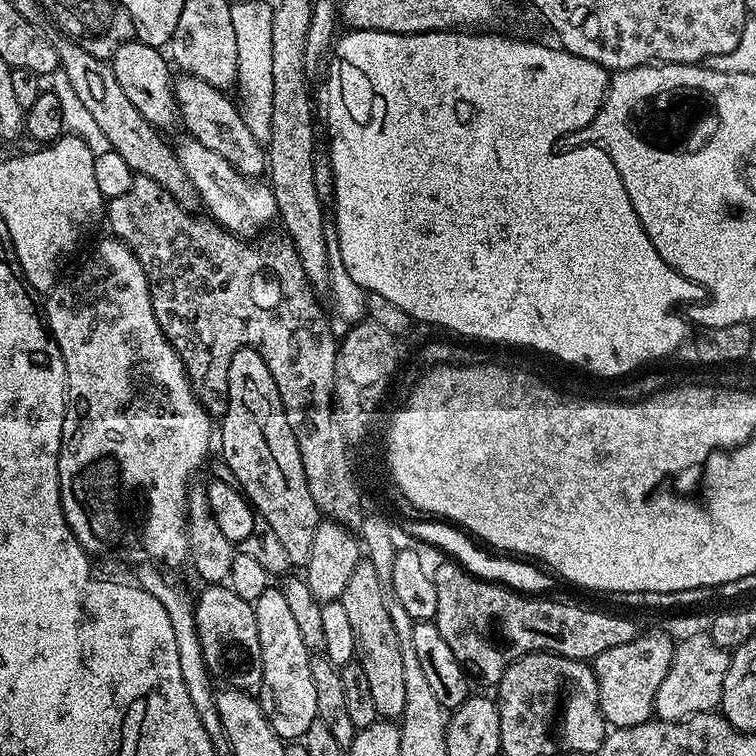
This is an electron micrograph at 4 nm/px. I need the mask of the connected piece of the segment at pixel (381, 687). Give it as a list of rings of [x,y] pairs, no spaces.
[[[361,559],[360,565],[350,574],[350,582],[340,595],[339,602],[346,606],[350,618],[350,627],[354,629],[355,659],[360,661],[362,670],[366,670],[366,679],[370,682],[370,691],[374,697],[377,713],[384,718],[398,718],[406,706],[406,678],[402,678],[402,650],[398,650],[397,635],[385,609],[381,585],[377,571],[367,559]]]

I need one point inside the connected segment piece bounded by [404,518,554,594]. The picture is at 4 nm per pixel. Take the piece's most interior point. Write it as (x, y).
(525, 577)

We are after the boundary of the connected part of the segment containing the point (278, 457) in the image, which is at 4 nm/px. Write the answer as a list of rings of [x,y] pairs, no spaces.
[[[240,348],[230,358],[228,371],[228,409],[218,424],[218,448],[224,451],[224,464],[232,471],[231,479],[238,485],[252,508],[274,528],[279,541],[293,565],[304,567],[308,564],[314,534],[322,519],[318,506],[310,494],[306,482],[306,470],[302,466],[302,454],[294,438],[294,430],[286,418],[274,374],[266,366],[259,348]]]

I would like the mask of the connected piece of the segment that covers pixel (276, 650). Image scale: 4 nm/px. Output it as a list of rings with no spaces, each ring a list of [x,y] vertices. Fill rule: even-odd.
[[[270,586],[254,602],[258,618],[258,642],[262,642],[262,682],[258,689],[258,699],[264,716],[270,722],[274,734],[278,734],[285,742],[299,741],[310,730],[310,722],[314,722],[318,710],[318,698],[314,691],[314,678],[310,674],[312,656],[306,642],[302,642],[302,634],[298,631],[298,622],[294,619],[290,606],[286,602],[283,587]]]

